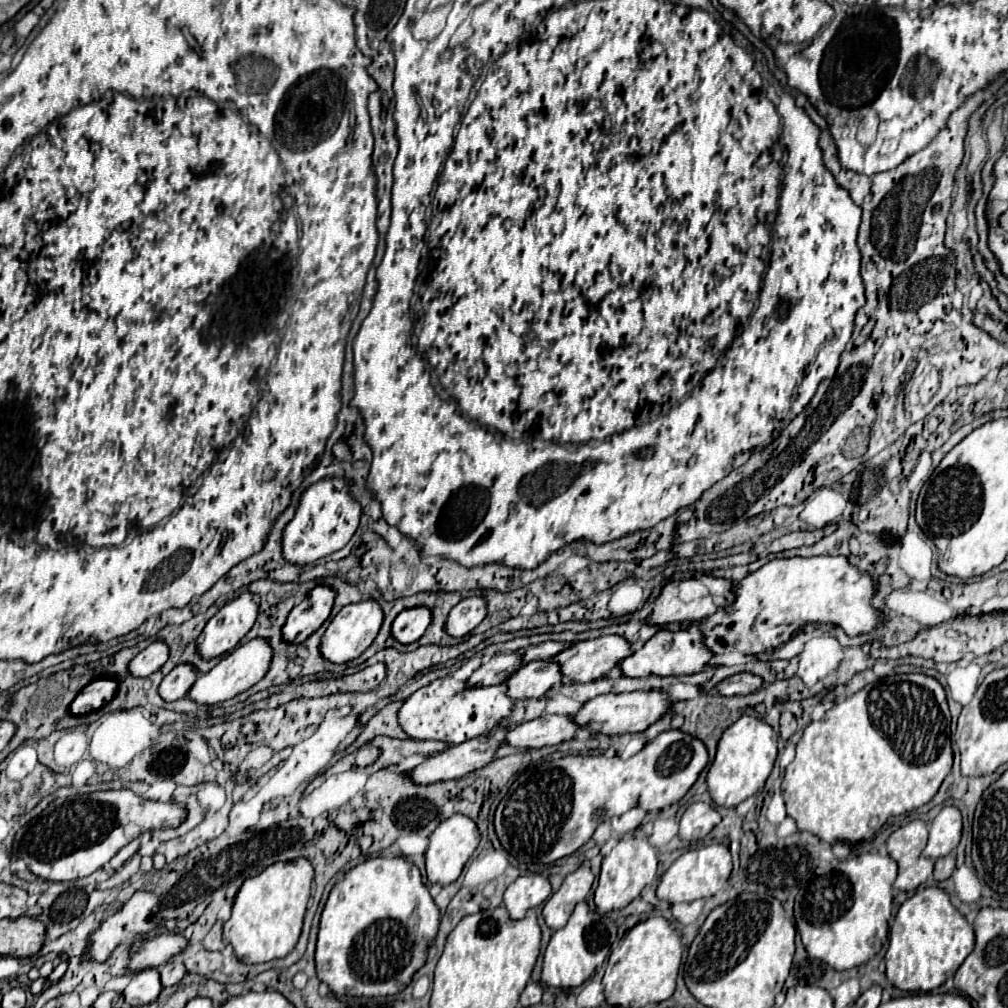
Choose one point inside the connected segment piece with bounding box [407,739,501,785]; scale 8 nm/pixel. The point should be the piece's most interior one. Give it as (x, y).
(457, 760)

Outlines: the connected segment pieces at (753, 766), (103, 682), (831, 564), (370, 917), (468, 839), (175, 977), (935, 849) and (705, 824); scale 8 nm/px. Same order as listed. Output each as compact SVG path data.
M741 715L719 739L717 755L707 771L707 785L711 799L721 807L735 807L747 797L755 795L769 777L777 757L777 733L765 721Z
M113 677L95 679L73 701L73 715L87 715L91 711L105 707L115 697L117 689L119 689L119 681Z
M791 557L791 559L773 559L765 563L761 569L749 573L741 581L735 581L731 591L735 593L735 601L709 617L705 617L701 623L697 623L703 643L713 653L729 653L729 651L741 651L747 655L759 655L769 647L779 647L785 643L799 627L805 623L833 623L839 625L849 637L869 633L877 625L881 625L883 615L877 613L871 607L873 597L873 579L867 573L861 573L855 569L847 557Z
M373 857L373 859L365 859L361 861L359 865L355 865L353 869L349 869L343 879L339 883L333 885L331 893L329 893L329 899L325 903L325 909L323 909L323 915L321 915L321 921L319 921L319 939L317 939L317 951L315 951L315 961L317 961L317 975L323 983L329 985L329 989L335 993L335 995L365 995L365 997L381 997L381 995L393 995L393 993L399 993L403 991L413 973L417 969L423 967L425 963L425 949L431 945L431 941L435 939L437 935L437 927L439 927L439 909L433 901L433 897L429 895L429 889L423 885L421 881L421 873L417 869L415 863L409 863L405 857Z
M451 815L443 823L439 823L437 829L431 833L429 847L425 851L427 879L431 883L439 883L439 885L453 883L461 875L461 871L463 871L467 859L473 855L475 847L479 845L479 839L481 837L479 837L479 829L477 829L475 821L465 817L465 815Z
M169 961L167 965L163 965L159 969L159 973L161 973L161 985L171 987L171 985L175 985L175 983L179 983L183 979L187 969L185 969L185 965L181 961Z
M943 807L941 813L929 825L929 843L923 855L939 859L949 855L961 839L961 811L957 807Z
M697 801L689 805L681 817L679 839L683 841L703 839L719 821L721 821L721 815L711 805Z

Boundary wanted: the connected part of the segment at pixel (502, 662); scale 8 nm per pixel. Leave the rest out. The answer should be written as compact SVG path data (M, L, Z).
M497 653L491 659L485 659L481 667L477 667L467 679L467 687L489 687L503 683L517 667L521 667L519 657L521 657L519 653L511 653L511 655Z

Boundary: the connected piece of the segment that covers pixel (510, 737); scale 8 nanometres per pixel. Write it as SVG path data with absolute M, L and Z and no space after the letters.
M543 715L533 721L525 721L505 733L503 745L521 747L521 749L537 749L545 745L557 745L573 737L579 727L571 721L571 717L563 715Z

